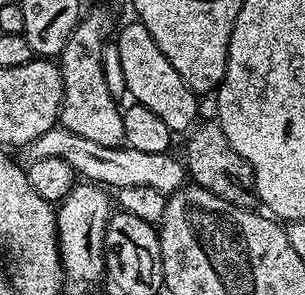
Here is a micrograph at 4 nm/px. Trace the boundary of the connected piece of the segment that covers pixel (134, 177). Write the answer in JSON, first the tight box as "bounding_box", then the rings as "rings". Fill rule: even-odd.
{"bounding_box":[18,125,186,196],"rings":[[[59,125],[46,129],[42,137],[34,137],[34,141],[19,148],[18,155],[25,164],[42,161],[42,157],[59,157],[70,164],[70,169],[74,169],[81,180],[103,185],[108,189],[149,187],[158,189],[158,193],[169,196],[173,191],[179,191],[186,183],[186,168],[183,162],[177,156],[175,159],[168,151],[142,153],[142,149],[134,149],[127,145],[119,147],[97,145],[94,141],[89,141],[87,137],[70,133],[70,129]]]}

